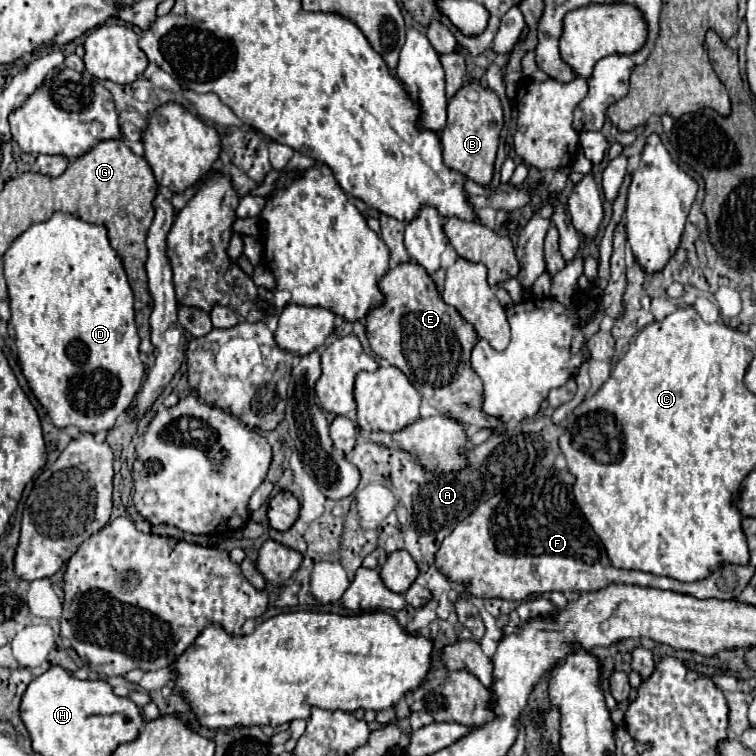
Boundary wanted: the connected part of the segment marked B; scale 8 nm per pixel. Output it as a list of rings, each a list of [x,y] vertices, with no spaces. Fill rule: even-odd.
[[[477,80],[465,84],[465,88],[461,88],[449,100],[447,106],[447,126],[441,134],[443,162],[451,170],[471,178],[481,186],[491,184],[501,128],[503,128],[503,110],[497,94],[489,88],[483,88]]]

